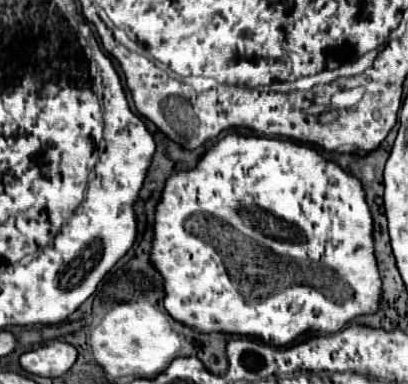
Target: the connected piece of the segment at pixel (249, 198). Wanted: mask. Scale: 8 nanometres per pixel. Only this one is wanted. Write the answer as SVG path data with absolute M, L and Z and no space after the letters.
M228 133L200 157L194 169L172 171L166 177L166 185L162 189L160 201L156 203L156 215L154 215L154 225L152 225L152 231L154 231L152 249L148 257L150 257L150 265L162 277L164 309L172 315L172 319L182 323L184 327L196 333L230 333L230 335L258 337L272 347L284 347L308 331L336 333L348 321L362 317L362 315L374 315L380 311L382 279L380 279L376 257L374 257L374 237L372 237L374 225L372 223L374 221L372 221L370 207L366 203L362 181L346 173L340 165L328 163L314 147L298 145L288 139L282 141L282 139L268 139L268 137L256 137L256 135Z

